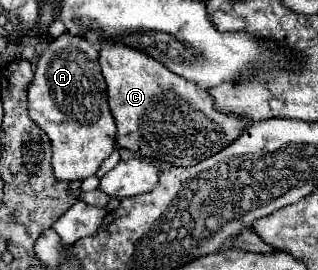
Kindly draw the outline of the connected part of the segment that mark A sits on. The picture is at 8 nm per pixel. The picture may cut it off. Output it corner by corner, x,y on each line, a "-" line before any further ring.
58,36
38,58
28,102
30,118
40,124
52,142
54,176
62,182
94,176
116,146
116,122
108,108
98,48
82,36

